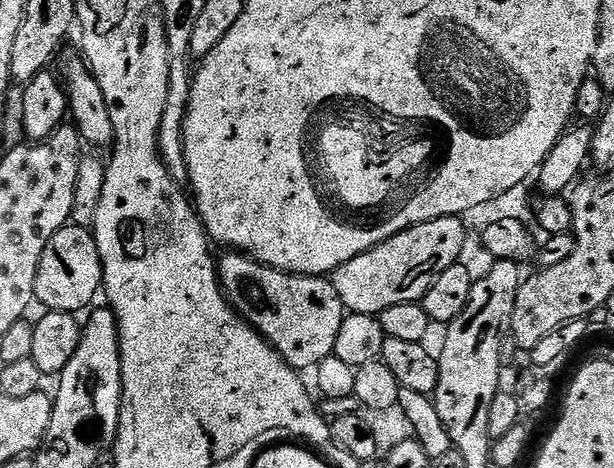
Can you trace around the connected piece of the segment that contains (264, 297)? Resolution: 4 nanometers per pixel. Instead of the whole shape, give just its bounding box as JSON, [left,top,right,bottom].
[218,252,345,372]

